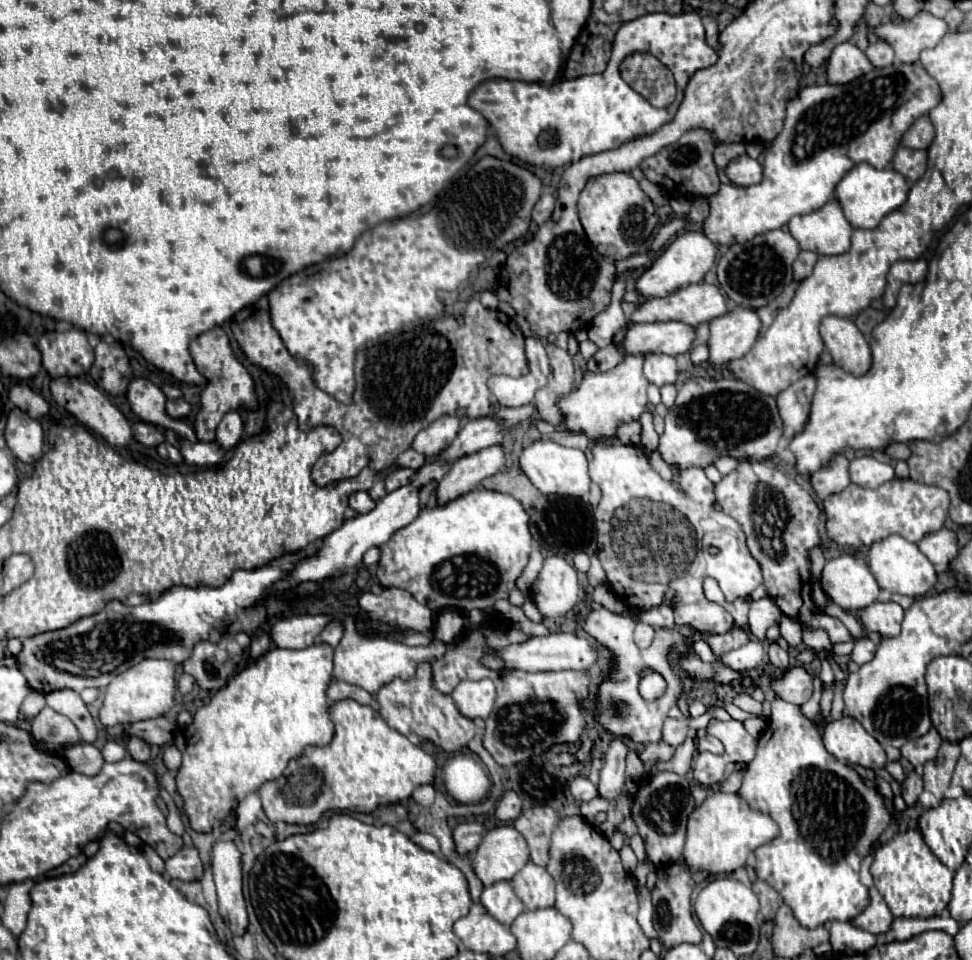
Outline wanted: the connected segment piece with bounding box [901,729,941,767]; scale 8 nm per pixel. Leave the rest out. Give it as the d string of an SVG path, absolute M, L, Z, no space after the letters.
M931 729L927 735L913 739L911 743L905 743L901 747L901 757L911 761L915 767L919 767L937 755L939 745L941 745L941 737L935 729Z

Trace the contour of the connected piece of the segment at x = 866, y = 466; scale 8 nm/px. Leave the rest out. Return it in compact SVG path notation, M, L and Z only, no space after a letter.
M873 457L853 459L849 473L851 473L853 483L857 483L861 487L869 487L869 489L875 489L895 477L895 469L891 465L881 463Z

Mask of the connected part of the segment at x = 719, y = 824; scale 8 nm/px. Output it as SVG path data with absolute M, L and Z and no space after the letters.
M711 793L701 807L697 807L687 823L685 839L685 861L691 871L709 871L709 873L733 873L739 867L747 865L747 857L757 847L769 843L779 835L777 823L763 811L751 809L749 803L739 793Z

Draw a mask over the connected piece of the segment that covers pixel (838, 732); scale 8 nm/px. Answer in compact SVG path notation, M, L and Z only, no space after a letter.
M849 715L827 723L821 737L825 749L841 761L867 769L881 769L885 765L883 747Z

